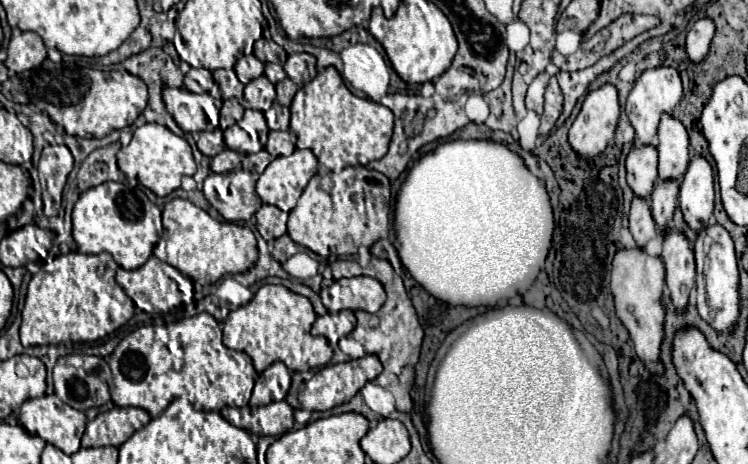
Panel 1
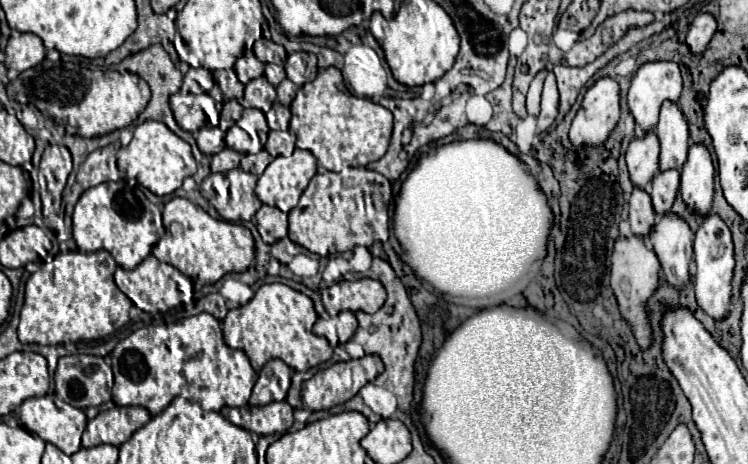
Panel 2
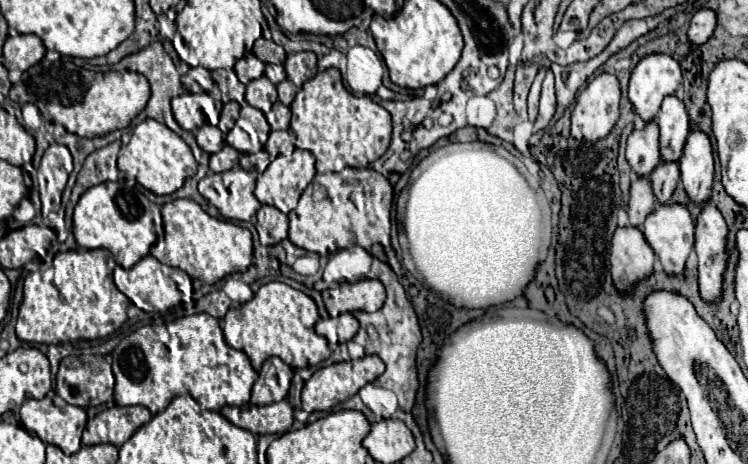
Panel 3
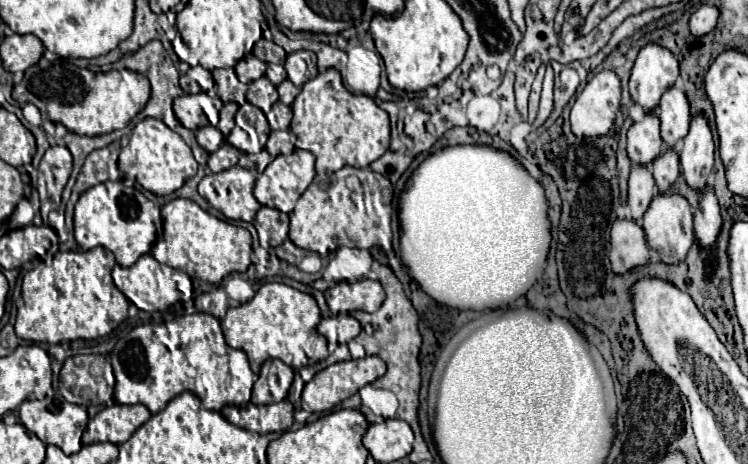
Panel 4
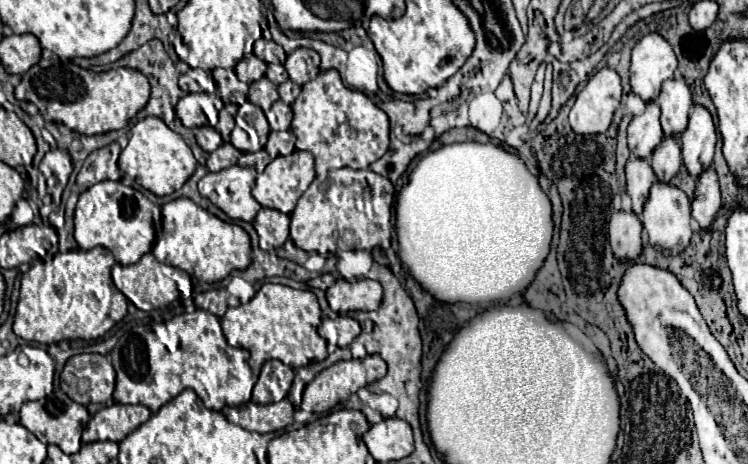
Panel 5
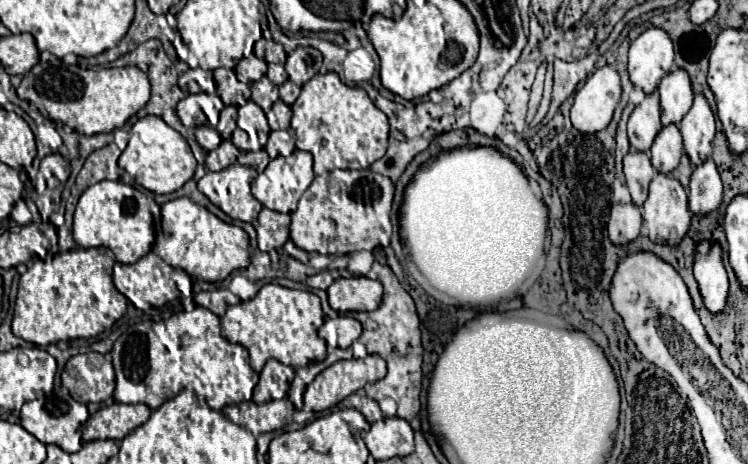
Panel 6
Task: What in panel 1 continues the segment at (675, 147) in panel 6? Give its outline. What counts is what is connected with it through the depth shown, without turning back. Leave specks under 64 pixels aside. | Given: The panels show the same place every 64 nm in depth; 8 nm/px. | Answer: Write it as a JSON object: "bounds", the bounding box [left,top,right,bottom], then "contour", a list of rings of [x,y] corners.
{"bounds":[650,180,678,234],"contour":[[[666,180],[656,184],[652,196],[650,196],[650,210],[652,210],[652,218],[660,230],[660,234],[666,232],[674,210],[678,206],[678,182],[676,180]]]}

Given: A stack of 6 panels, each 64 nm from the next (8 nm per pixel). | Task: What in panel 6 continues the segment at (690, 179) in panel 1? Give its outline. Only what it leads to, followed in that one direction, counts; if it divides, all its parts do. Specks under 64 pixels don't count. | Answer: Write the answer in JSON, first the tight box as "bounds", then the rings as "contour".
{"bounds":[680,94,716,166],"contour":[[[702,94],[694,96],[690,112],[680,122],[680,134],[684,138],[684,150],[692,166],[700,166],[712,154],[712,140],[716,134],[714,114]]]}

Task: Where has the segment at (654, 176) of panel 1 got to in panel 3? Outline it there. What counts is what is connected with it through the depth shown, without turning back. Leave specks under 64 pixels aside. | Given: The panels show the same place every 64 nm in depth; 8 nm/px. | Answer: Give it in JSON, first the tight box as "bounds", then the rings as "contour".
{"bounds":[626,122,660,176],"contour":[[[648,122],[642,130],[634,130],[628,138],[626,160],[638,176],[650,176],[660,164],[660,142],[656,122]]]}

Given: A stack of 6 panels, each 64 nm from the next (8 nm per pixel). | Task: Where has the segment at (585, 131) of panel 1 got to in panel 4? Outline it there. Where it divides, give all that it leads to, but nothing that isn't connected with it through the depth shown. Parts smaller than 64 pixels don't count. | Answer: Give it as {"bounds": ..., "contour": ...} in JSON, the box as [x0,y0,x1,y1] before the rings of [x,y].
{"bounds":[572,70,620,136],"contour":[[[612,70],[598,72],[578,94],[572,112],[576,136],[604,136],[610,132],[620,108],[620,80]]]}

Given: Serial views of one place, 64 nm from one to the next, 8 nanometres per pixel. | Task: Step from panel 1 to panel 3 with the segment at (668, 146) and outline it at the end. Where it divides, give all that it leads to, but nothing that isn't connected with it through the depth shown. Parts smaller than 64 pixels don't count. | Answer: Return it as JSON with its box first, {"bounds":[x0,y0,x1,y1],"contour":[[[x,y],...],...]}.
{"bounds":[656,96,690,162],"contour":[[[666,96],[656,120],[660,128],[662,162],[678,162],[690,134],[690,120],[682,100],[676,96]]]}

